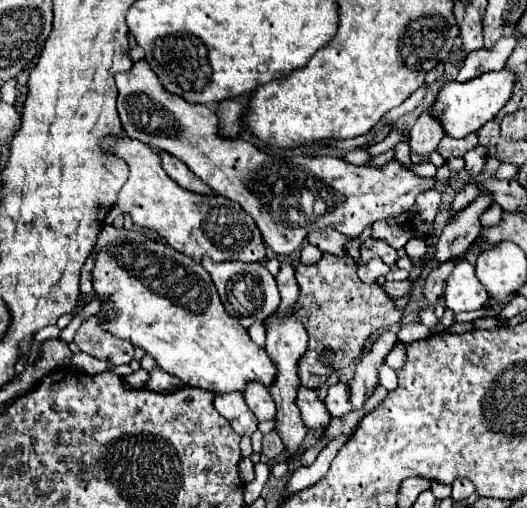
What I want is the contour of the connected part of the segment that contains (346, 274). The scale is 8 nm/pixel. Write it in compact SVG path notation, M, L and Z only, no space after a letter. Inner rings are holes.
M323 254L319 264L301 264L295 276L301 288L295 316L305 322L305 328L309 332L309 348L299 366L301 384L305 388L319 388L321 384L325 384L335 370L345 368L361 354L365 340L373 332L399 324L403 316L403 312L395 308L393 300L379 284L363 284L357 278L353 258Z

